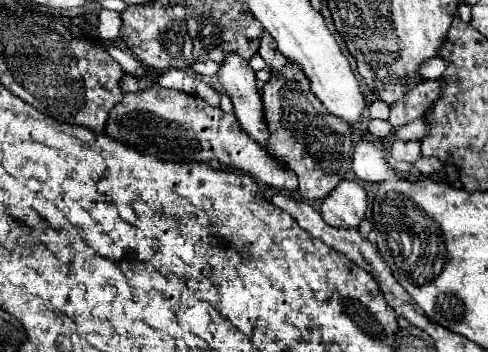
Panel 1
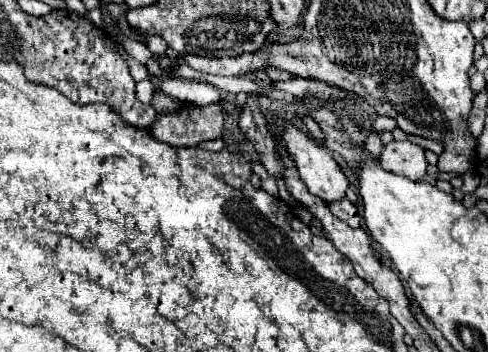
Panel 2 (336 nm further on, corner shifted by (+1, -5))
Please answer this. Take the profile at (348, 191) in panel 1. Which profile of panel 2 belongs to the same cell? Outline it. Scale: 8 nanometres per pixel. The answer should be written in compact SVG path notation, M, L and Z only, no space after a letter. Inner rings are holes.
M287 126L287 128L279 134L279 138L281 138L281 142L287 146L291 158L295 160L295 164L297 164L297 168L299 168L301 180L307 184L307 188L309 188L311 194L319 196L319 198L325 200L327 204L345 198L345 190L349 188L349 182L347 182L343 170L339 168L339 164L333 160L333 156L331 156L329 150L325 150L323 146L317 146L305 132L301 132L301 130L295 128L295 126Z

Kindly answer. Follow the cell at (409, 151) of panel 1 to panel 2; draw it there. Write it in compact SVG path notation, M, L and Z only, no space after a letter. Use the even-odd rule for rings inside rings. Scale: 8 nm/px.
M389 142L381 154L381 166L389 172L403 174L411 180L421 180L425 176L427 160L421 146L411 142Z

